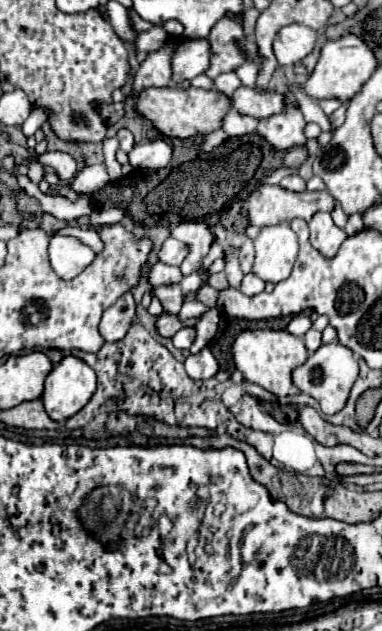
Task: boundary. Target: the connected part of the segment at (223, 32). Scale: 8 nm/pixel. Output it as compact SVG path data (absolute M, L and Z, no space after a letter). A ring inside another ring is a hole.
M225 17L205 37L209 39L209 45L213 51L209 71L205 71L209 79L215 79L219 73L227 73L239 67L245 61L241 57L241 49L247 49L251 55L257 55L257 45L251 41L245 41L241 35L243 35L241 25Z

